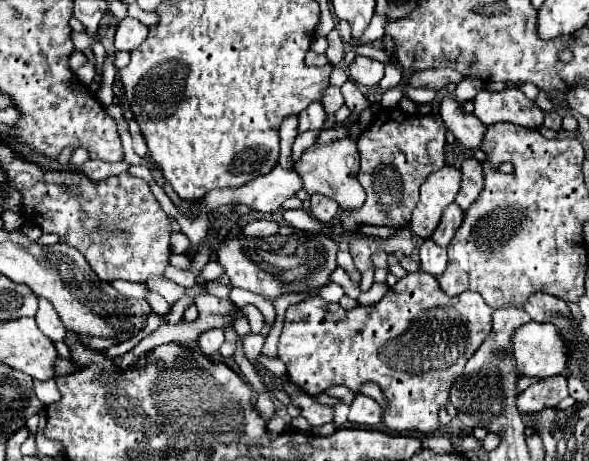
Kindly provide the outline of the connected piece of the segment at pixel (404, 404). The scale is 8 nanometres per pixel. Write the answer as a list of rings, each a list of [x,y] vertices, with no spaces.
[[[414,272],[398,280],[376,306],[342,310],[340,304],[328,304],[316,294],[290,306],[278,342],[278,358],[286,364],[288,382],[296,384],[308,396],[320,396],[336,384],[344,384],[354,394],[360,394],[360,388],[366,382],[376,382],[386,398],[382,424],[388,430],[398,434],[420,432],[422,436],[434,436],[440,432],[438,412],[448,406],[452,384],[464,372],[464,364],[484,342],[488,330],[492,330],[492,308],[480,298],[480,294],[464,292],[450,298],[440,290],[434,276]]]

